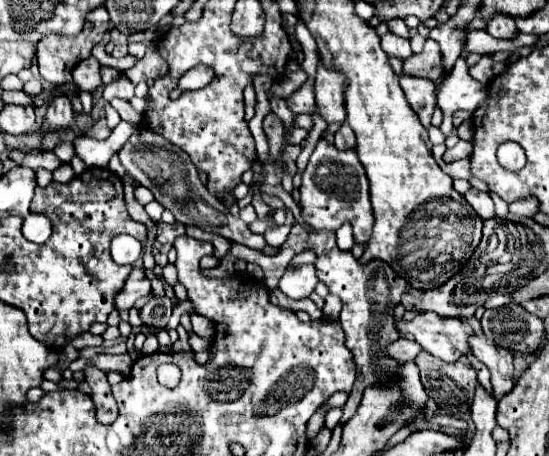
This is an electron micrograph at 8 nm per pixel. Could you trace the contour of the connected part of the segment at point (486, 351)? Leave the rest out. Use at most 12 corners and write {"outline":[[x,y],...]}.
{"outline":[[478,319],[470,337],[472,355],[488,367],[494,397],[514,387],[514,357],[488,343]]}

